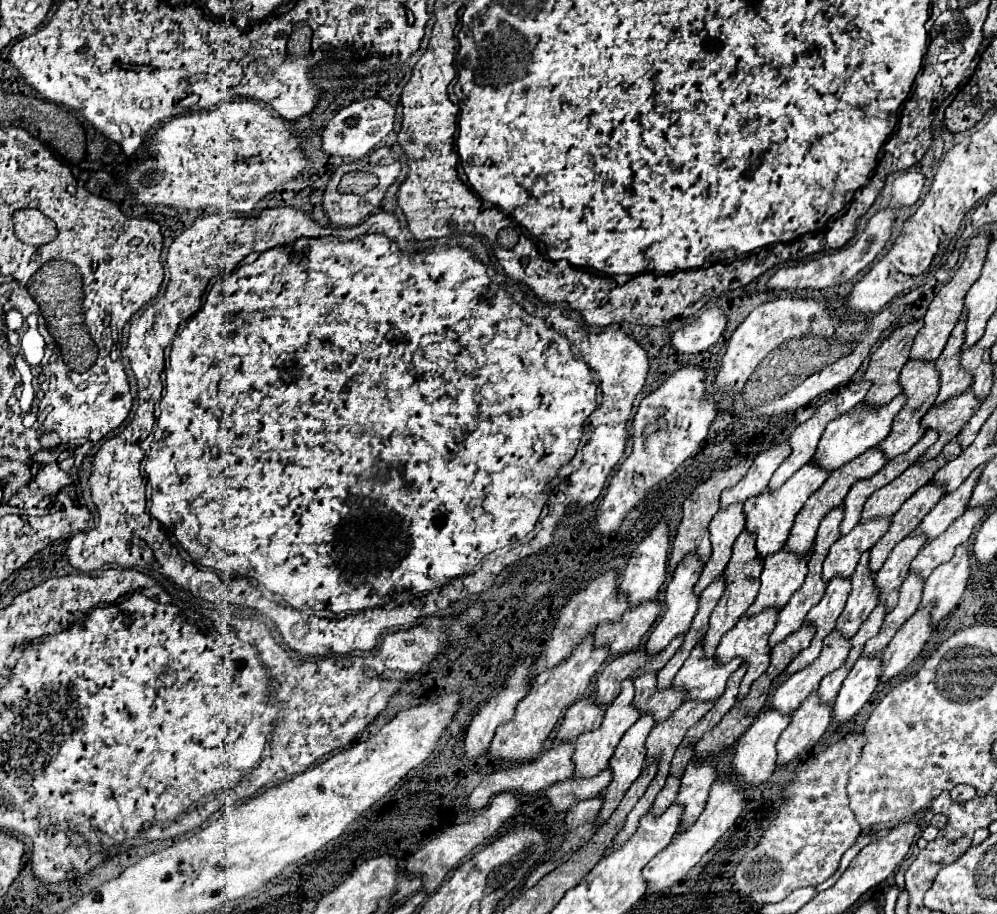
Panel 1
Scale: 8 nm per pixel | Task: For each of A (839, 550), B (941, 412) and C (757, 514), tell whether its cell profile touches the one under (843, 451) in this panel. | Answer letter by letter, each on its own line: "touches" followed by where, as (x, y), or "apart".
A: apart
B: apart
C: touches (820, 467)

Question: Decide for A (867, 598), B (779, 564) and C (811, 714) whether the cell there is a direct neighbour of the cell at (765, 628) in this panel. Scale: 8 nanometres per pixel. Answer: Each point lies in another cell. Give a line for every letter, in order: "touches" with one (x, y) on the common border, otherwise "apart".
A: apart
B: touches (762, 611)
C: apart

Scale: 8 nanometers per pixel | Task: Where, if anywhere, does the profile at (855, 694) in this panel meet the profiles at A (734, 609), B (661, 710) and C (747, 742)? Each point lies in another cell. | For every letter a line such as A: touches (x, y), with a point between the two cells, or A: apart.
A: apart
B: apart
C: apart

